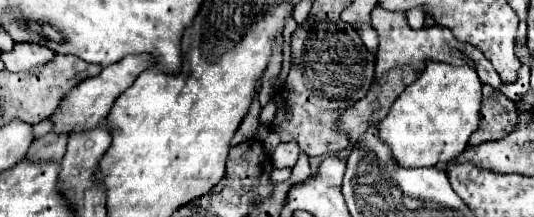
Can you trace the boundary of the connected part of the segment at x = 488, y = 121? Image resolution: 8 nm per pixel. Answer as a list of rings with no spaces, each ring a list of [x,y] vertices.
[[[490,85],[482,87],[482,107],[480,107],[480,127],[470,137],[470,145],[480,145],[486,141],[496,141],[506,137],[516,127],[516,103],[506,99],[502,93],[494,91]]]

